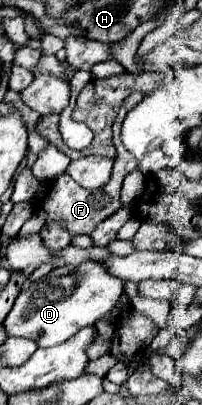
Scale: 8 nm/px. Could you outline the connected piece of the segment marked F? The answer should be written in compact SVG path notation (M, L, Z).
M134 92L132 96L128 96L112 124L112 132L114 132L114 146L116 146L116 158L114 158L114 168L112 168L112 174L110 174L110 180L102 186L102 188L96 188L96 190L86 190L82 188L80 184L76 184L68 174L62 174L56 178L56 182L50 182L48 184L48 190L40 204L40 208L44 208L48 212L48 222L54 222L54 220L60 220L70 236L78 236L78 234L90 234L104 218L108 218L110 214L114 214L118 208L120 208L120 186L122 186L122 180L126 174L130 174L132 170L136 170L136 158L122 146L120 142L120 126L122 126L122 120L126 118L126 114L144 98L144 94L140 92Z

